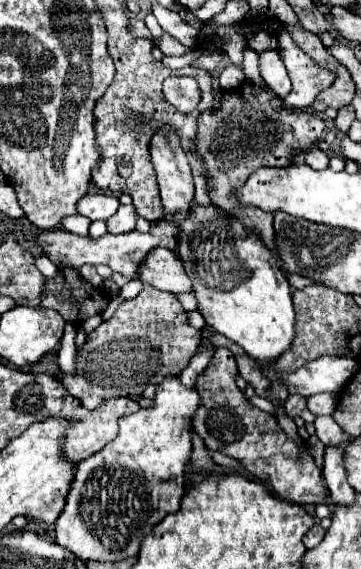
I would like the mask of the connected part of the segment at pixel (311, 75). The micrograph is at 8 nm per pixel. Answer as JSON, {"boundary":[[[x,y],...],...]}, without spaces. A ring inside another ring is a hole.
{"boundary":[[[275,24],[275,30],[279,34],[281,58],[293,82],[293,90],[283,102],[287,108],[307,108],[313,104],[315,96],[333,82],[333,74],[323,70],[323,66],[315,66],[315,62],[299,50],[299,46],[289,38],[289,34],[285,34],[285,30],[281,30],[279,24]]]}

